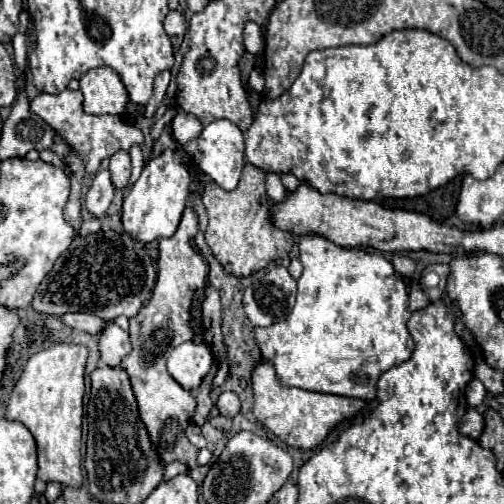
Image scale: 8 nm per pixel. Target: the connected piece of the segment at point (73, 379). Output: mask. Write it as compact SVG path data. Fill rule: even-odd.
M51 343L43 351L35 353L7 405L5 417L23 423L37 441L39 451L39 471L37 477L47 481L57 481L61 485L79 487L83 483L81 475L81 419L83 419L83 395L85 395L85 363L87 347L77 343Z

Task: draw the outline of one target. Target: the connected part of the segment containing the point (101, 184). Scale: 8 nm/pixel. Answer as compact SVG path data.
M101 169L95 179L93 179L93 185L85 197L85 205L89 209L91 215L95 217L105 217L107 213L107 207L111 205L111 199L113 199L113 193L115 193L115 187L111 183L111 173L107 169Z

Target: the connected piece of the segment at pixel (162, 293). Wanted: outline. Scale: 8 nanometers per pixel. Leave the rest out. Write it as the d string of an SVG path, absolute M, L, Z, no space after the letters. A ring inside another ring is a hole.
M191 207L185 209L179 229L173 237L159 239L159 271L157 285L147 305L139 309L139 313L129 319L131 321L131 345L133 351L123 359L121 369L127 371L133 393L139 405L141 421L147 425L153 445L161 461L167 465L171 461L183 461L189 469L197 467L199 449L193 447L187 439L187 425L195 413L195 397L183 389L171 375L167 373L167 355L181 343L193 339L191 329L191 301L199 287L207 283L209 265L201 257L201 253L193 245L193 237L197 233L197 215Z

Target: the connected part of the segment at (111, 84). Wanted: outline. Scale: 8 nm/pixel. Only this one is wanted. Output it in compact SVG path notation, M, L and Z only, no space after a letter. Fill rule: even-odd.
M99 67L87 71L79 79L79 89L83 93L83 109L89 115L123 115L129 101L127 91L119 75L109 67Z

